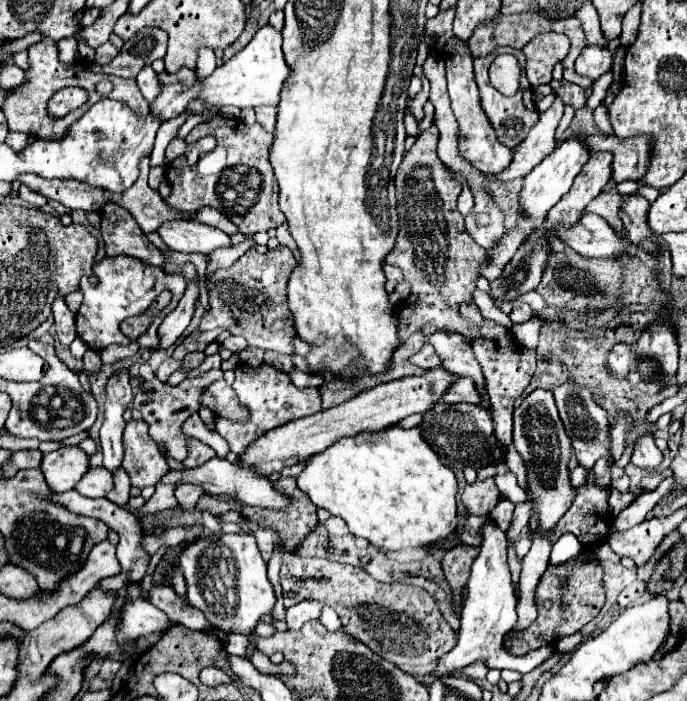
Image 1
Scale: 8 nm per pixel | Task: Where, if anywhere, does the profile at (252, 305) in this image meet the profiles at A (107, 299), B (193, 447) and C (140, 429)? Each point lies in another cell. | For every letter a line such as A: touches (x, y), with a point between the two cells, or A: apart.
A: apart
B: apart
C: apart

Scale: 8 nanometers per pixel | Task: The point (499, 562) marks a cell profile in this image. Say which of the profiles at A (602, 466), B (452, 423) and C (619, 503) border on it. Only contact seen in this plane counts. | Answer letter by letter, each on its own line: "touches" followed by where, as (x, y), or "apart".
A: apart
B: apart
C: apart

